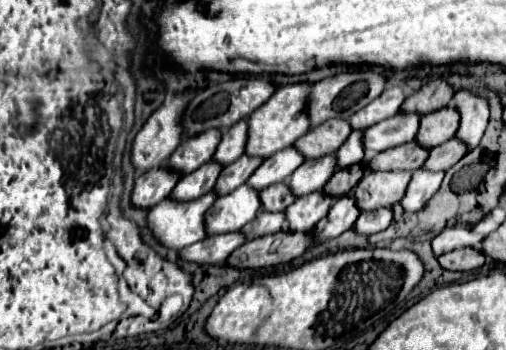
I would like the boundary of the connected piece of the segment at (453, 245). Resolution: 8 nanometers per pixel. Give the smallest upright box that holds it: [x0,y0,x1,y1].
[432,227,482,257]

